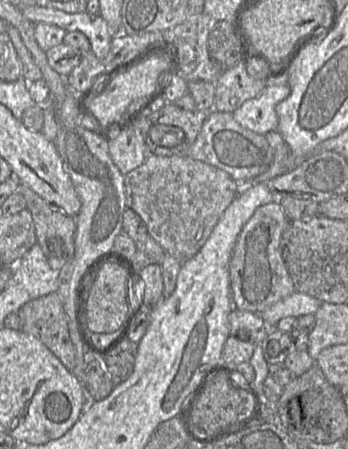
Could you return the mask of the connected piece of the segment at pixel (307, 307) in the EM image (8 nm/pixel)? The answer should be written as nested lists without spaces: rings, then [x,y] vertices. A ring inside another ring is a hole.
[[[295,291],[259,315],[269,328],[274,329],[282,318],[289,316],[298,318],[306,314],[315,314],[321,304],[318,299]]]

